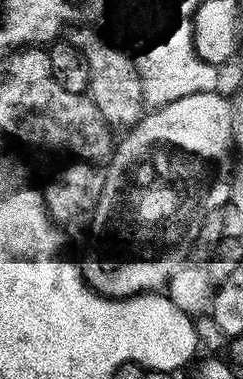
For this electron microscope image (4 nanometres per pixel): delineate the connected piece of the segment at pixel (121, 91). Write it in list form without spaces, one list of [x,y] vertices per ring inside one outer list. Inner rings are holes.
[[[74,26],[69,29],[68,39],[72,46],[76,46],[88,58],[90,67],[90,91],[88,93],[91,100],[96,102],[100,114],[112,126],[126,124],[133,126],[142,119],[147,111],[146,88],[143,84],[141,74],[138,72],[138,65],[135,57],[129,56],[126,52],[121,52],[117,43],[105,40],[95,29],[90,26]]]

